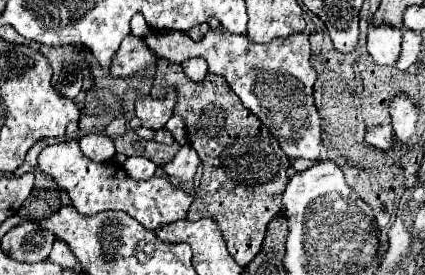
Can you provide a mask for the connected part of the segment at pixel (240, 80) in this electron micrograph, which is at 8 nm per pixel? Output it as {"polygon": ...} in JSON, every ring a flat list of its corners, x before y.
{"polygon":[[225,29,209,31,201,41,193,41,181,31,151,31,145,37,147,45,159,57,171,63,183,63,191,57,203,57,209,73,221,75,237,93,243,105,253,111,271,135,279,141,289,161,305,157,317,161,321,155,321,119,313,105,315,69,309,63,311,45,305,33,295,33,285,39,273,39,255,45,245,35,233,35]]}

